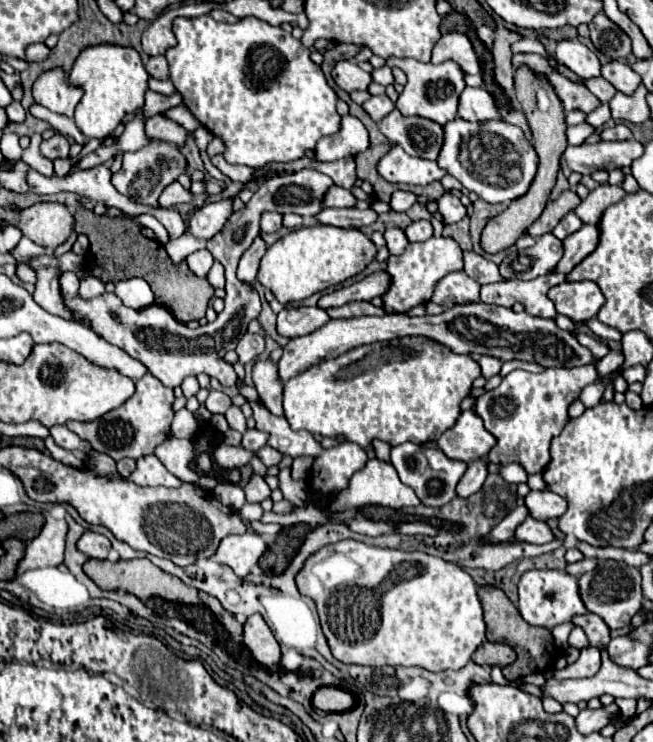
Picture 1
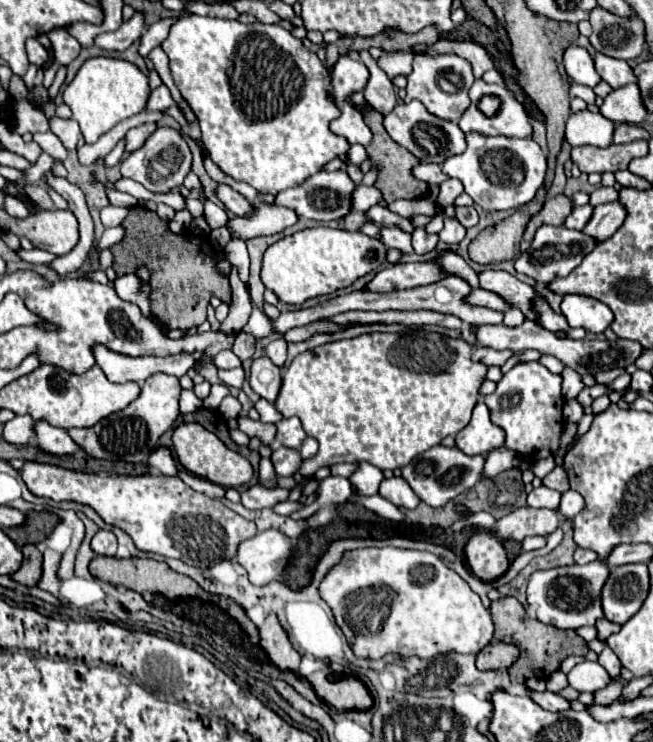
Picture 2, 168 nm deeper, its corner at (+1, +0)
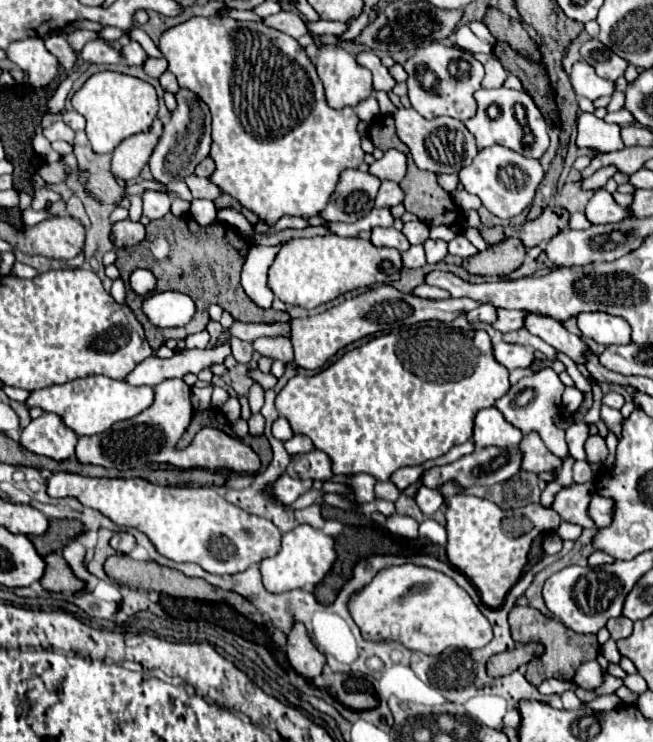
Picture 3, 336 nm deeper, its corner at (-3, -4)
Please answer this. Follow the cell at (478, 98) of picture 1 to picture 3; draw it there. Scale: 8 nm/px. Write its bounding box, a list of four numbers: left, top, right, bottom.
[464,88,550,160]

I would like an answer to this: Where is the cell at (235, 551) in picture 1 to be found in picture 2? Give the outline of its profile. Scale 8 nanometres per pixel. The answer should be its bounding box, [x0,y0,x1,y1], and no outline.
[236,530,290,586]

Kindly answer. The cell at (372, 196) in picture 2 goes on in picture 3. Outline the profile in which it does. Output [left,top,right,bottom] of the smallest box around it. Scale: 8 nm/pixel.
[376,180,404,208]

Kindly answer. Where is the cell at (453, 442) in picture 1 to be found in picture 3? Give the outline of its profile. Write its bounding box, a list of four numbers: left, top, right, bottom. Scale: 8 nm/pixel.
[474,408,522,448]

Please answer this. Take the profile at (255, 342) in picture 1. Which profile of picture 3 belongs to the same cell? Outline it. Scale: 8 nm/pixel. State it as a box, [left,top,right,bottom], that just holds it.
[230,338,252,362]

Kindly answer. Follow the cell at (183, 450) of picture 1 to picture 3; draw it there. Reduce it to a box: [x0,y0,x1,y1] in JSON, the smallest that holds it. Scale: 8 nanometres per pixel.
[20,412,78,460]

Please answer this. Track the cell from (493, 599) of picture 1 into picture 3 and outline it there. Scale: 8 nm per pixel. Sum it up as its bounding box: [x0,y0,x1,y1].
[510,606,600,684]

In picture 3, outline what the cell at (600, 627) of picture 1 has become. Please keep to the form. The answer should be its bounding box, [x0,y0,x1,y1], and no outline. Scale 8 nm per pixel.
[606,616,634,640]

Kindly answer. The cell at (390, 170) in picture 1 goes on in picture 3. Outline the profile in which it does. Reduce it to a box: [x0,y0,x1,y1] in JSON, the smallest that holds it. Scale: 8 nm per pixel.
[438,174,458,192]

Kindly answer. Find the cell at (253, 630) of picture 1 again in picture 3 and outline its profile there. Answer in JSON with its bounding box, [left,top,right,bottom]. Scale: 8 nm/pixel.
[286,624,326,680]

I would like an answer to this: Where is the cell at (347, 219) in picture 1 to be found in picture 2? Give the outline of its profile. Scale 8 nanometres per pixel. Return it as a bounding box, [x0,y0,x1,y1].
[366,206,414,232]

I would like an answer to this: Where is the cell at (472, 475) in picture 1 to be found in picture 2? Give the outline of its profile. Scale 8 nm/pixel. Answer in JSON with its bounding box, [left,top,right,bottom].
[484,448,518,478]

